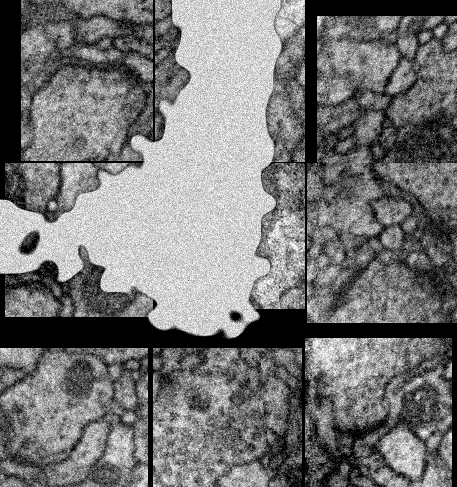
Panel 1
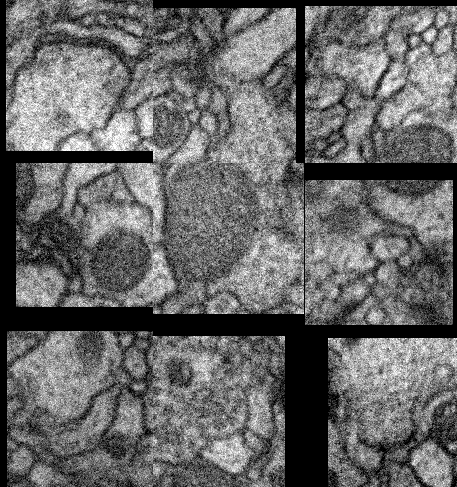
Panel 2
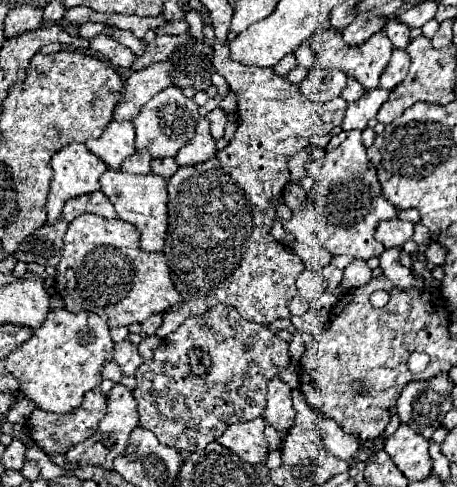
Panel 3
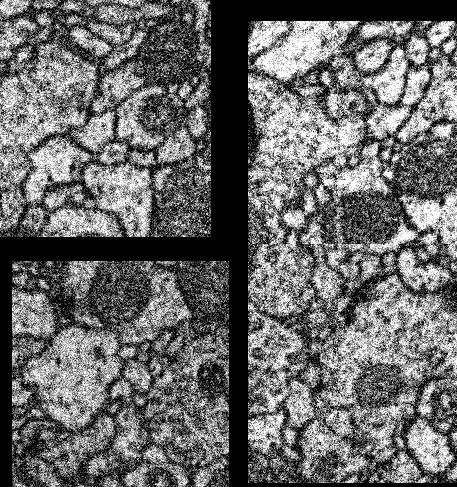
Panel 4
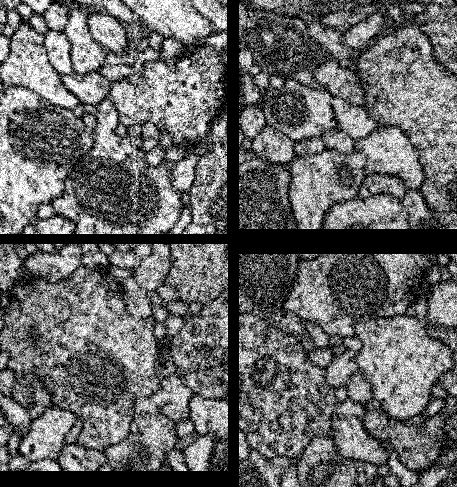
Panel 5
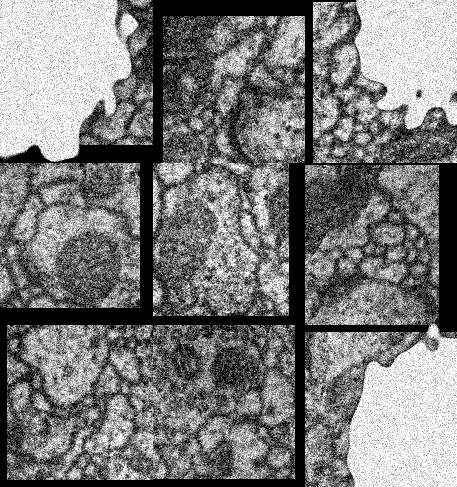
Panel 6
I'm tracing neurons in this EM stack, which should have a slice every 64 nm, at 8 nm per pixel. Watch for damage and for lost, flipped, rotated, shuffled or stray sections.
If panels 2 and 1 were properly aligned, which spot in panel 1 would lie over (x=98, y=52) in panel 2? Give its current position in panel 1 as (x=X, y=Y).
(x=115, y=76)

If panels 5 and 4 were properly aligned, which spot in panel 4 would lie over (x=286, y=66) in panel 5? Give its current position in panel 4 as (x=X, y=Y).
(x=162, y=74)

